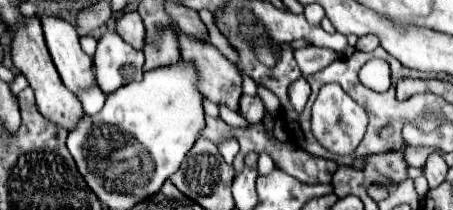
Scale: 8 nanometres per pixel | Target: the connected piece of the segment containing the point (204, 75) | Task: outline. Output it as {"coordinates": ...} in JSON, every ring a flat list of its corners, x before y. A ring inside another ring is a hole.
{"coordinates":[[176,31,180,39,180,51,184,61,194,61,198,67,198,85,206,99,216,105,226,105,232,111,240,111,242,97,242,75,212,43,192,41]]}

